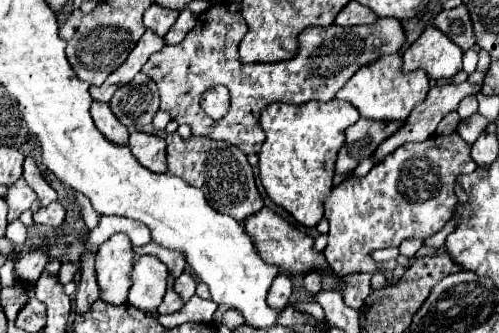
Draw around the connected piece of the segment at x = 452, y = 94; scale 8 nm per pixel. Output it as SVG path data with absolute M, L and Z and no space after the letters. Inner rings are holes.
M461 82L461 84L457 84L457 86L453 86L453 84L433 86L433 88L429 90L427 98L411 110L411 114L409 114L409 118L403 122L403 126L401 126L395 134L391 134L389 138L385 138L385 140L377 146L377 150L375 150L375 154L373 154L375 164L379 164L387 154L391 154L393 150L397 150L401 144L407 144L407 142L425 142L425 140L429 140L429 138L435 134L435 128L437 128L437 124L441 122L441 118L443 118L447 112L457 110L461 98L465 98L465 96L469 96L469 94L475 94L475 92L479 92L479 90L481 90L479 86L471 86L469 82Z

